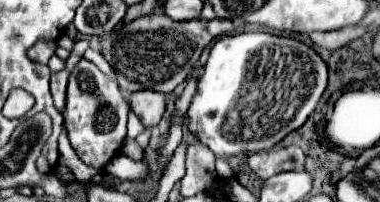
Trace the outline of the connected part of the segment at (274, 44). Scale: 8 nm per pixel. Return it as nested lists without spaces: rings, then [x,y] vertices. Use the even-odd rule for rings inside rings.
[[[233,33],[221,35],[213,45],[209,59],[199,77],[197,93],[187,109],[187,127],[203,145],[207,145],[217,157],[217,173],[223,179],[231,177],[231,167],[223,157],[237,153],[255,153],[275,147],[285,135],[299,129],[327,87],[327,65],[323,59],[303,41],[293,37],[279,37],[269,33]]]

